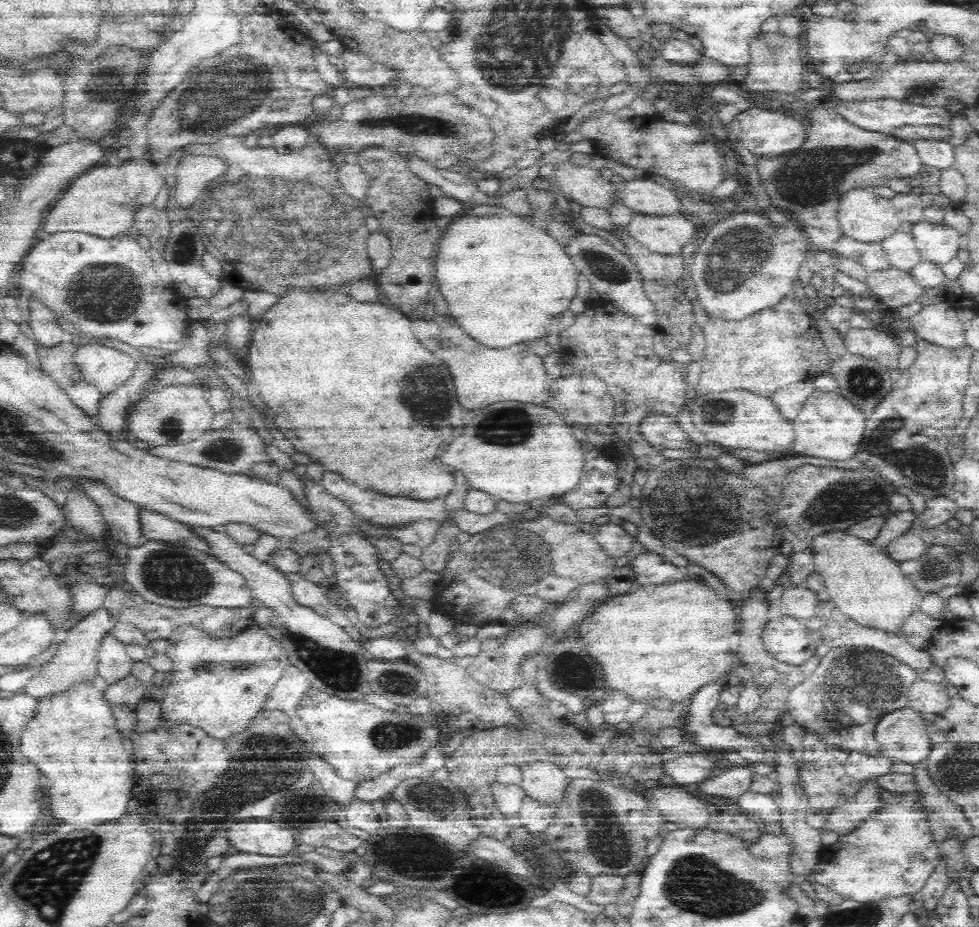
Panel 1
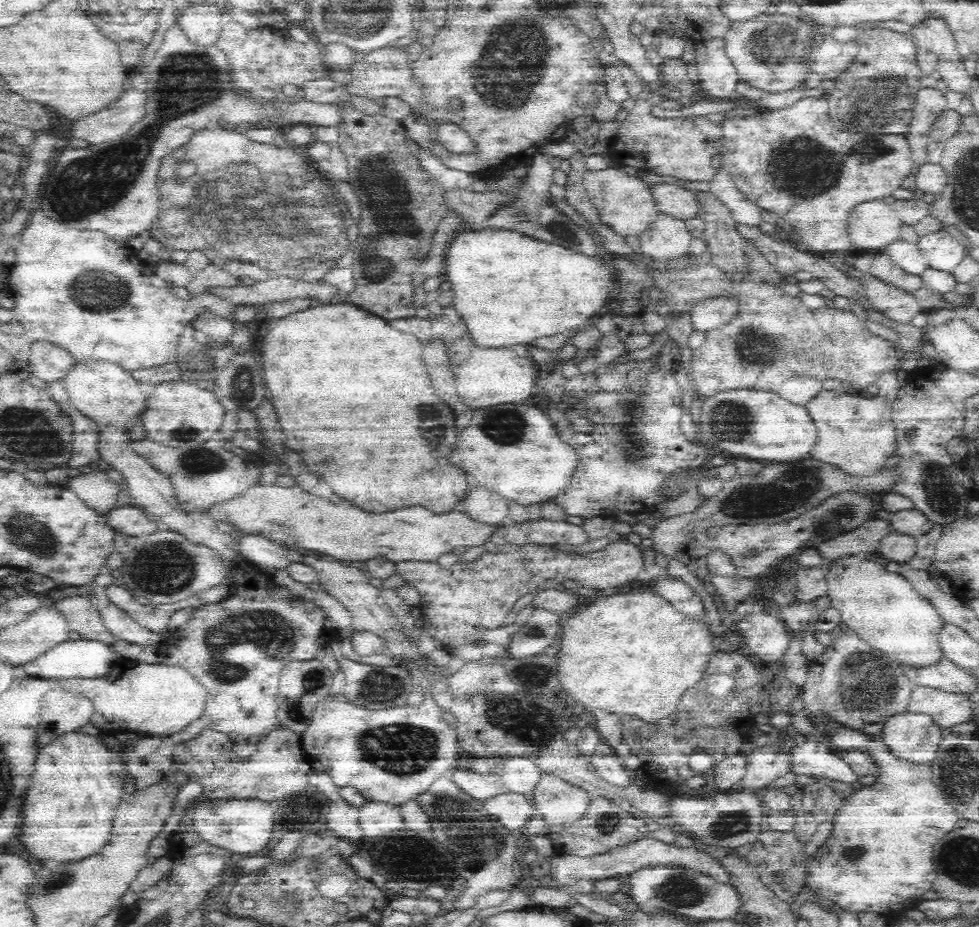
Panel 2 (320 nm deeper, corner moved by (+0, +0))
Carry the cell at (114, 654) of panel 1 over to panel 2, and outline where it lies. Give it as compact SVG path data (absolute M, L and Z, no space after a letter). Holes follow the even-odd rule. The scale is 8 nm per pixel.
M68 596L53 605L66 620L69 630L80 634L84 640L95 640L111 648L116 637L108 632L101 620L96 606L92 605L91 598L83 596Z

